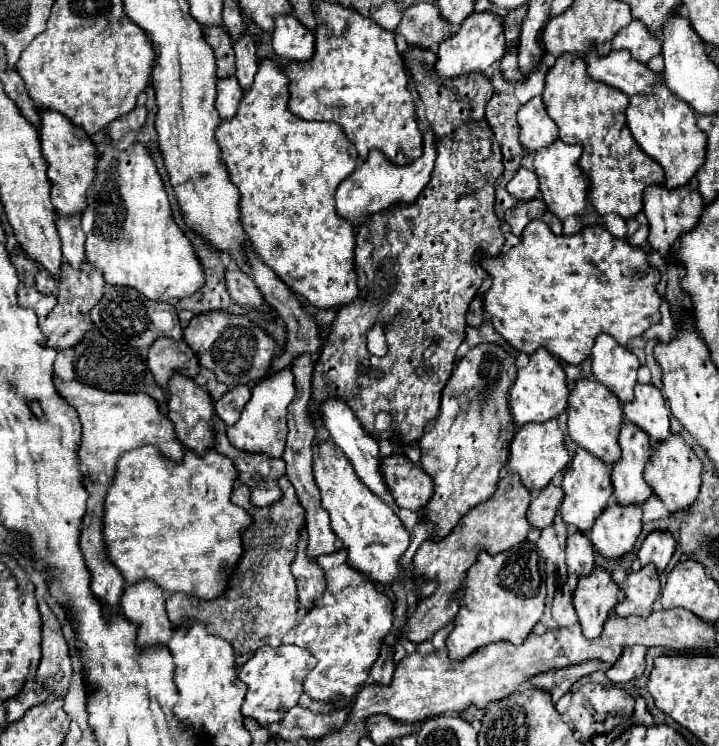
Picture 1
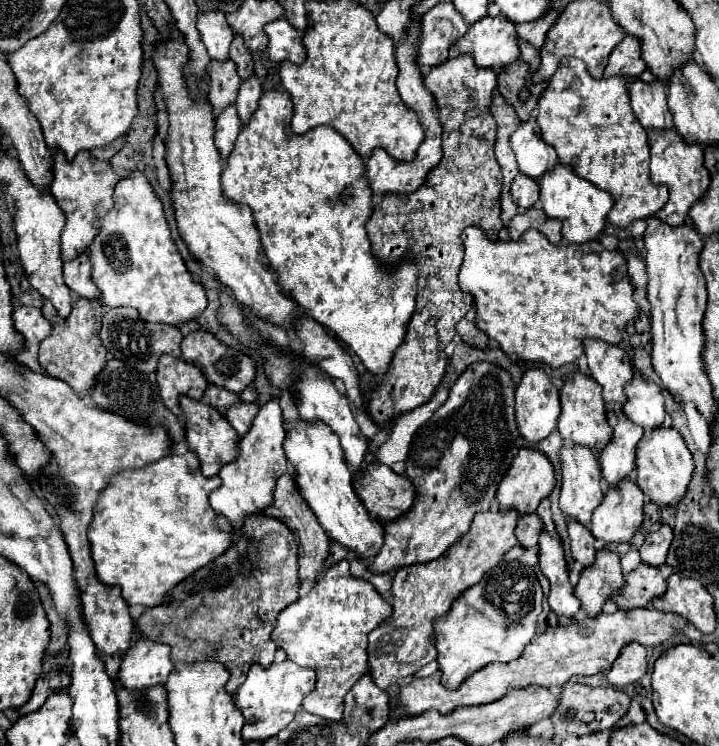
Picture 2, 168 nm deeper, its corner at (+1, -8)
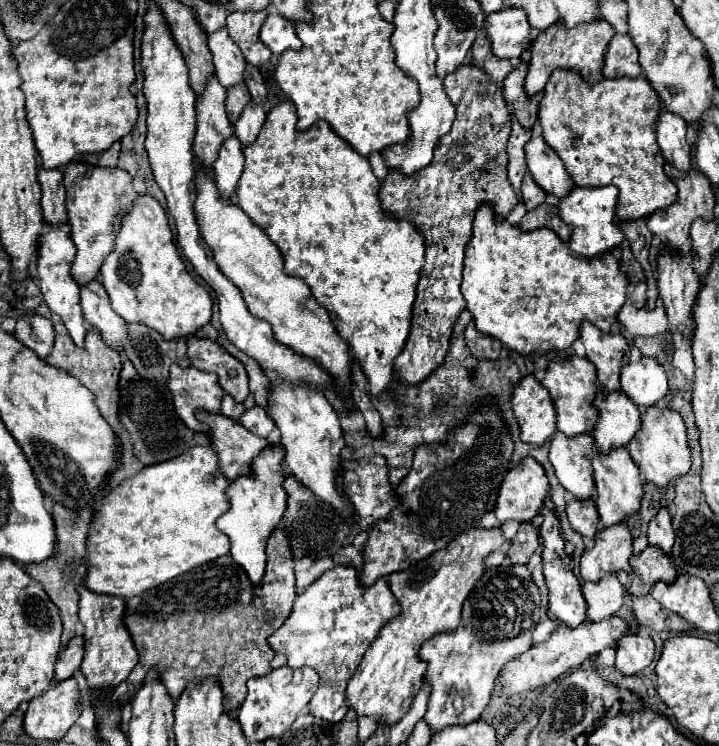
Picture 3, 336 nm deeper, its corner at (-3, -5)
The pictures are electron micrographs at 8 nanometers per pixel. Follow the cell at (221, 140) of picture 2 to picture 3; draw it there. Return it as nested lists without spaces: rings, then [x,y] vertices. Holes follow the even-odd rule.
[[[235,134],[223,142],[223,148],[219,150],[219,158],[215,160],[213,168],[215,168],[217,188],[225,198],[233,198],[237,180],[243,172],[243,148]]]

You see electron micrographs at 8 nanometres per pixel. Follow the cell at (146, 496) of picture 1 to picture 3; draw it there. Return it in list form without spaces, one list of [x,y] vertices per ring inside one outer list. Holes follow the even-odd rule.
[[[193,446],[177,458],[145,466],[131,478],[109,490],[103,498],[99,518],[91,524],[87,536],[87,572],[85,586],[93,592],[131,598],[147,592],[155,584],[163,584],[199,564],[211,562],[229,552],[229,538],[217,530],[215,520],[227,512],[229,502],[225,496],[229,482],[219,472],[217,454],[211,446]]]

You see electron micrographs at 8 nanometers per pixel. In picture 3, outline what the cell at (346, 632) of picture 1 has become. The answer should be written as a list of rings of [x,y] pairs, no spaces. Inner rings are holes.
[[[335,566],[327,572],[323,572],[323,576],[319,580],[315,580],[311,586],[305,588],[303,594],[297,596],[289,618],[283,622],[283,626],[279,630],[275,630],[269,636],[269,644],[275,652],[287,656],[287,664],[291,668],[313,666],[319,672],[319,690],[315,692],[315,696],[309,702],[309,712],[313,716],[323,718],[327,722],[343,720],[343,716],[349,710],[347,700],[343,700],[345,690],[347,690],[347,680],[353,676],[355,668],[359,666],[365,650],[369,648],[369,644],[377,636],[379,628],[387,620],[395,618],[397,614],[399,614],[399,602],[391,594],[391,590],[387,586],[387,580],[379,578],[373,586],[363,586],[359,582],[357,570],[353,566]]]

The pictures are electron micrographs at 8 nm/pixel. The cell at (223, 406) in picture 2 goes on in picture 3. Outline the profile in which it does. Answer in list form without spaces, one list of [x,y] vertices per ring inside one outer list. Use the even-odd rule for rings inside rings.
[[[227,394],[223,396],[223,400],[221,400],[221,414],[225,414],[225,416],[237,420],[239,414],[243,414],[243,412],[245,412],[243,404],[237,404],[237,402],[231,400],[231,396],[227,396]]]

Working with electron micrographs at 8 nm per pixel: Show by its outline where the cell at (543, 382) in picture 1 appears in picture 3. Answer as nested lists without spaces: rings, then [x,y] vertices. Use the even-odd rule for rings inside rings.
[[[531,374],[521,378],[513,392],[513,410],[521,428],[521,440],[543,446],[557,432],[557,410],[551,394]]]

